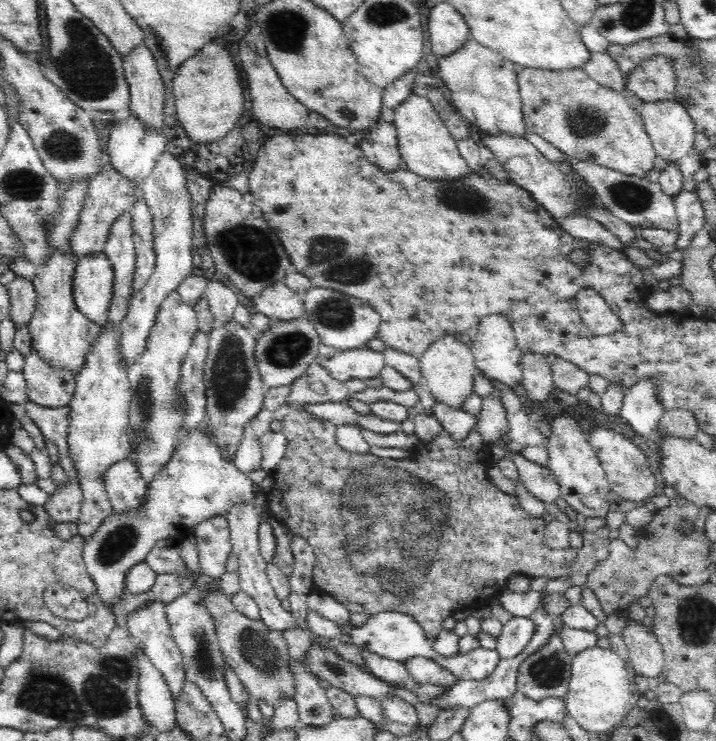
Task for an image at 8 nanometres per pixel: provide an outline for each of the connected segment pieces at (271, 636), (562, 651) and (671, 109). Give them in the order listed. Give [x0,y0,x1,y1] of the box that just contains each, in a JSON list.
[[199,588,295,708],[517,620,573,701],[633,99,697,161]]

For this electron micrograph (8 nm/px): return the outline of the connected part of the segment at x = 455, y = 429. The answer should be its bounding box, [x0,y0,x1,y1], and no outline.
[413,402,477,442]

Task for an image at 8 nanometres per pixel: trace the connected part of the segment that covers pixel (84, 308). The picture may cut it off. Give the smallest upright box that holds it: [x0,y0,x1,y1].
[73,251,114,322]

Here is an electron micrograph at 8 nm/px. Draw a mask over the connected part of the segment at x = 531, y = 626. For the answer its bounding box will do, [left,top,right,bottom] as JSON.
[495,616,536,658]

